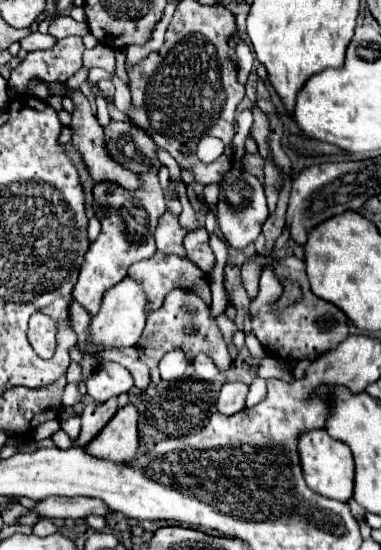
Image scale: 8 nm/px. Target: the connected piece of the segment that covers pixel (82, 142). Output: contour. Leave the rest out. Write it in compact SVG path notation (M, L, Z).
M69 90L69 96L73 98L75 102L75 112L73 112L73 120L71 120L71 144L73 148L77 150L79 158L85 162L87 170L89 170L89 176L95 180L95 182L103 182L103 180L109 180L109 182L117 182L119 186L127 188L127 190L135 190L139 188L139 176L135 172L129 172L125 170L123 166L119 166L117 162L113 162L107 152L105 152L105 138L103 138L103 128L101 124L97 122L97 118L93 116L93 110L87 102L87 98L79 92L79 90Z

